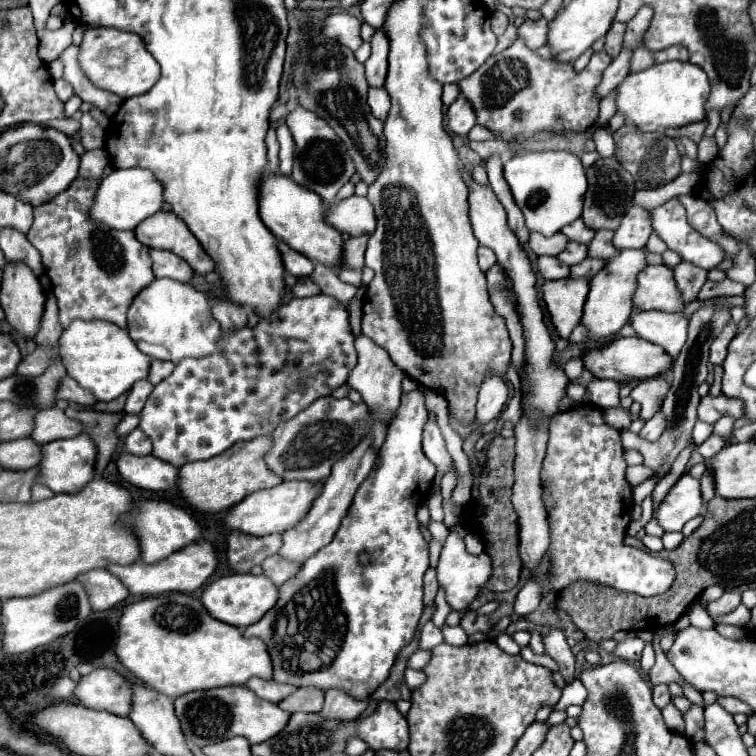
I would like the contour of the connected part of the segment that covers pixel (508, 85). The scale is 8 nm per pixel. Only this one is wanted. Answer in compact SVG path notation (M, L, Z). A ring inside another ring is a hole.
M516 40L510 48L490 56L472 76L460 80L458 88L472 104L476 124L492 130L506 142L532 138L538 132L582 132L598 118L594 88L610 62L612 58L602 50L592 54L590 64L582 72L576 72L572 64L544 60L526 48L522 40Z

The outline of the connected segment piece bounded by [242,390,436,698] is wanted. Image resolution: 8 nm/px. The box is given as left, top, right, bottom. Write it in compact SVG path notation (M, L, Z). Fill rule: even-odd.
M414 390L414 392L402 394L400 408L396 410L394 420L392 420L390 426L388 426L388 436L386 436L386 442L382 444L380 452L378 452L376 466L372 468L372 474L368 476L368 480L364 480L364 482L360 484L360 490L356 492L356 498L354 498L354 502L352 502L352 506L350 506L350 510L348 510L348 514L346 514L346 518L344 518L340 530L336 532L336 538L334 538L328 546L324 546L322 550L318 550L312 558L308 558L308 560L302 564L300 572L298 572L294 578L290 578L288 582L284 582L284 584L280 586L280 590L278 590L280 596L278 596L278 602L276 602L276 606L274 606L272 610L268 610L256 624L252 624L252 626L248 626L248 628L242 630L242 632L244 632L244 638L256 636L256 638L264 640L264 644L266 644L266 648L268 648L268 654L270 654L270 658L272 658L272 668L274 668L272 678L274 678L276 682L288 682L288 684L292 684L292 686L316 686L316 688L322 688L322 690L342 688L342 690L346 690L346 692L348 692L350 696L354 696L354 698L366 698L366 696L370 696L370 694L388 678L390 668L392 668L392 664L396 662L398 652L400 652L406 644L410 644L410 642L414 640L414 634L416 634L416 630L418 630L418 620L420 620L422 608L424 608L424 604L422 604L422 576L424 576L424 572L428 570L428 544L426 544L426 540L422 538L422 534L420 534L420 530L418 530L416 508L418 508L418 504L424 500L424 496L428 496L430 484L432 484L434 474L436 474L436 468L432 466L432 462L430 462L430 460L424 456L424 452L422 452L422 430L424 430L426 422L428 422L428 410L426 410L426 406L424 406L424 396L422 396L422 392L420 392L420 390ZM360 552L370 554L370 564L368 564L368 566L358 564L358 554L360 554Z

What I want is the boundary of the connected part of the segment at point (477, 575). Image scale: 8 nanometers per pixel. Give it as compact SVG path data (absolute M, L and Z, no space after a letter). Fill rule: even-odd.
M450 534L441 550L436 572L438 583L445 590L448 606L452 610L466 610L492 576L492 562L486 552L478 556L468 554L464 548L464 540L458 534Z

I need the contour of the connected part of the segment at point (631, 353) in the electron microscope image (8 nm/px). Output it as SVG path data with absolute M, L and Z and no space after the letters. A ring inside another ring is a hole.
M618 338L612 344L592 350L584 356L584 366L596 376L596 378L610 378L616 380L618 384L628 384L634 380L646 380L646 378L656 378L672 370L674 358L660 346L642 340L642 338Z

